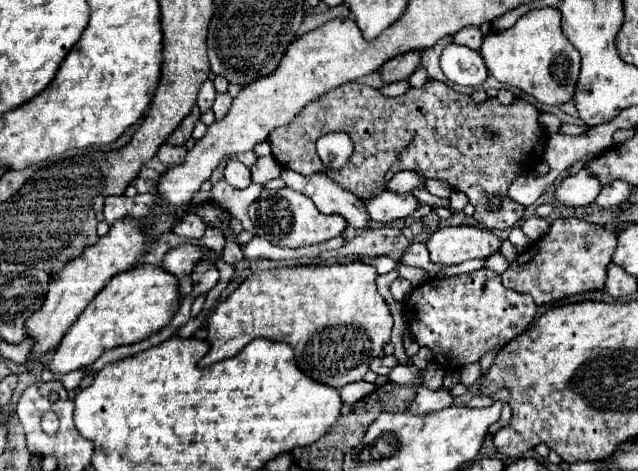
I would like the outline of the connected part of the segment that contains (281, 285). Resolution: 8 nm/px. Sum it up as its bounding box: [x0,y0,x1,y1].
[200,261,392,387]

